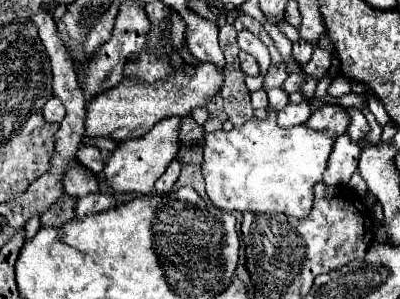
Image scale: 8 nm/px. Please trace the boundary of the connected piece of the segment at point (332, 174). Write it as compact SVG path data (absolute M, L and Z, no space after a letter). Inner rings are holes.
M346 133L340 135L330 155L328 169L324 173L324 183L326 185L348 185L352 173L358 167L358 153L362 153L362 149L354 145Z

